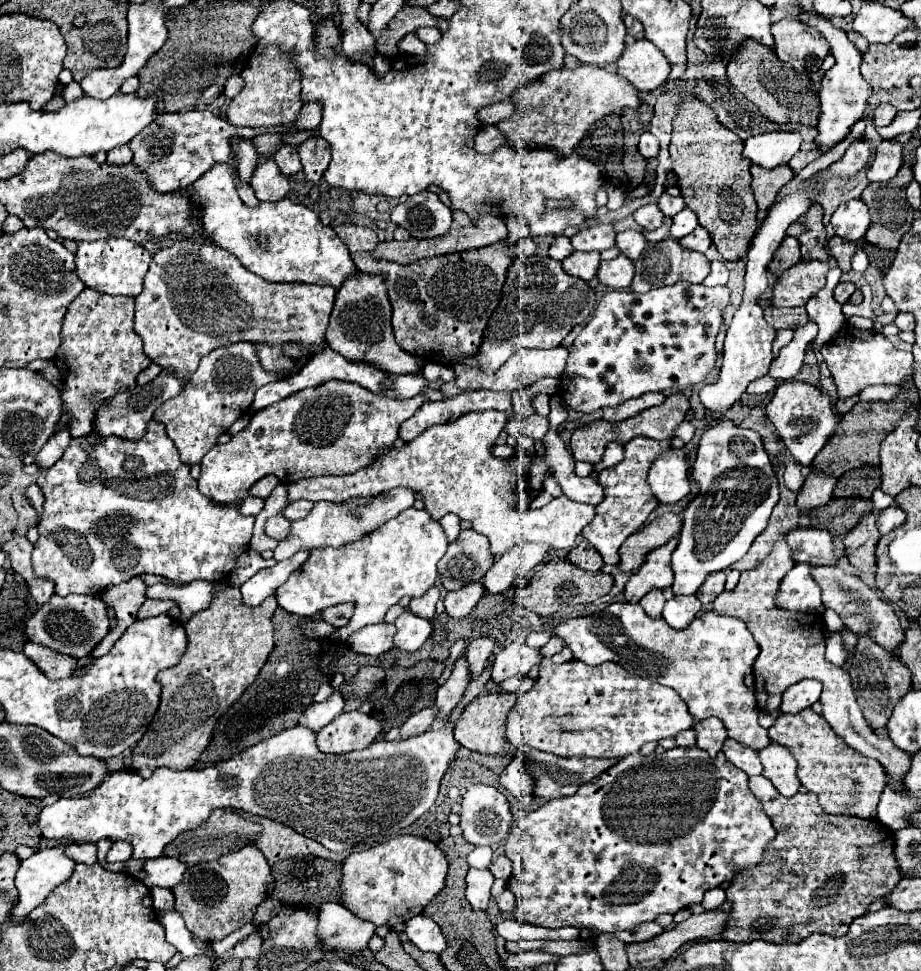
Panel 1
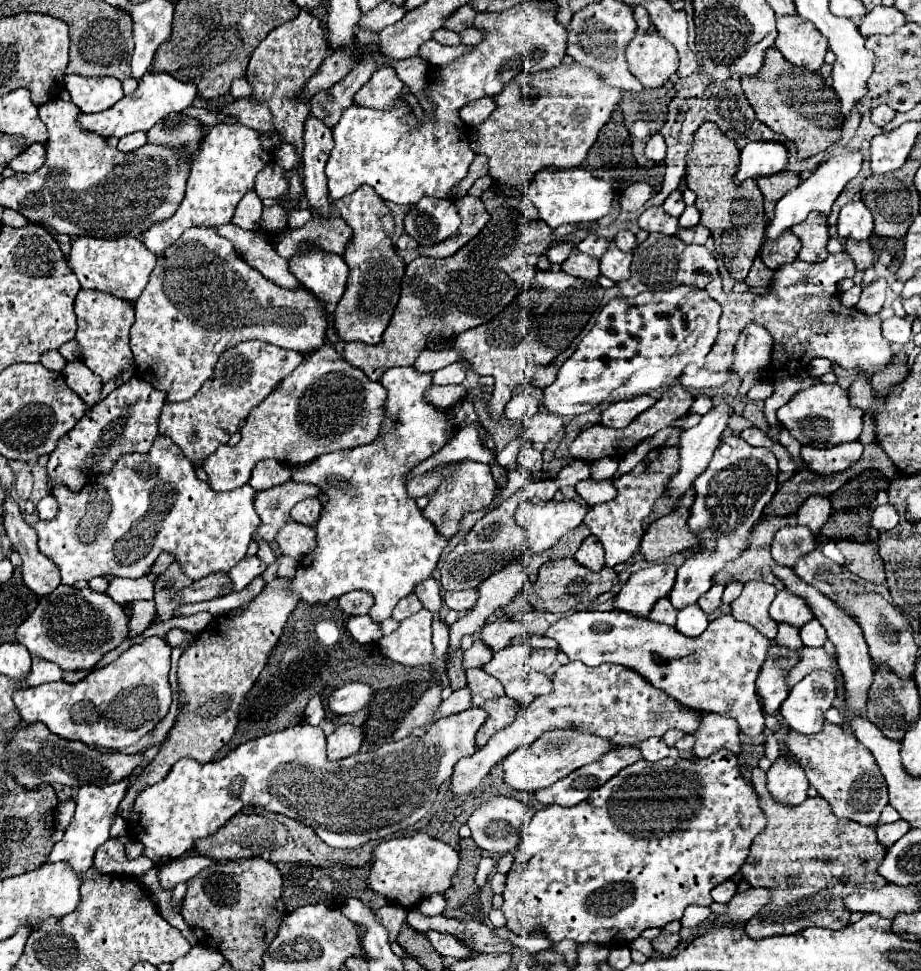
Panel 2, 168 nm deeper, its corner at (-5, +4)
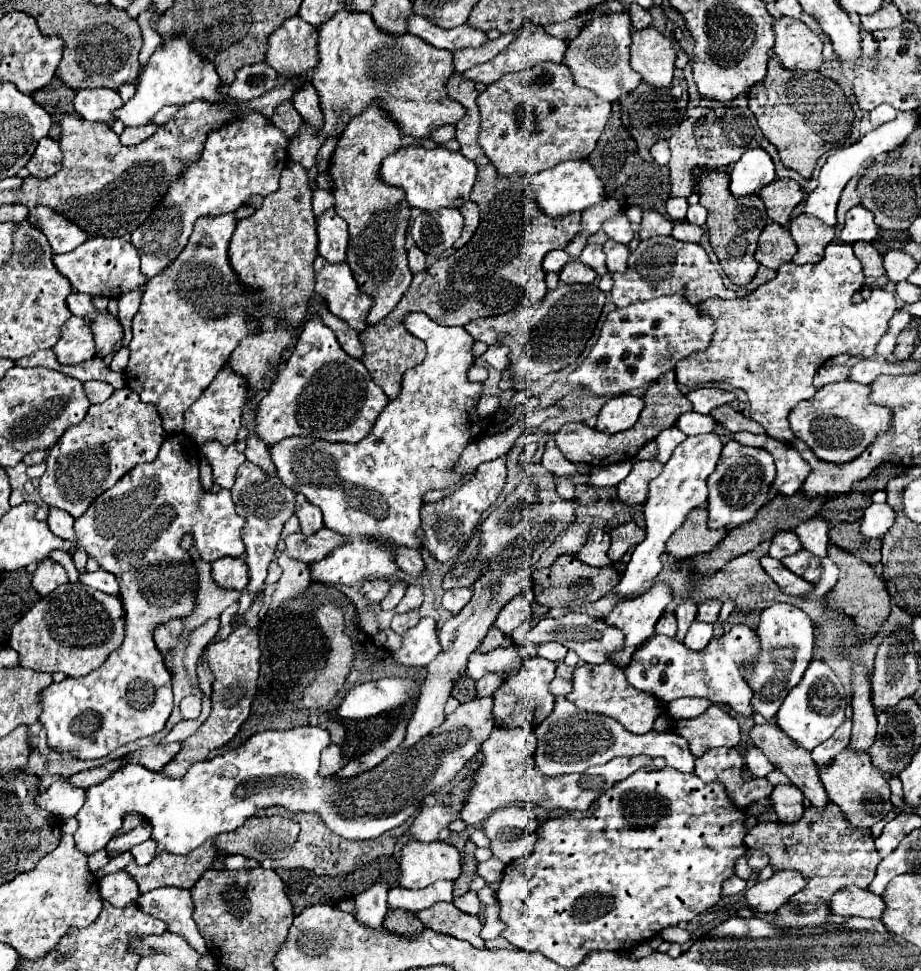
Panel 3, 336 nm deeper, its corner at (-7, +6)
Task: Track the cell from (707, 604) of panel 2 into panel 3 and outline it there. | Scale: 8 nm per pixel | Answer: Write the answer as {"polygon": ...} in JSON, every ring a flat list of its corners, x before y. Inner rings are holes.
{"polygon":[[708,600,708,602,700,604,696,618,702,620,702,622,716,622,718,612,720,612,720,606,722,606,720,600]]}

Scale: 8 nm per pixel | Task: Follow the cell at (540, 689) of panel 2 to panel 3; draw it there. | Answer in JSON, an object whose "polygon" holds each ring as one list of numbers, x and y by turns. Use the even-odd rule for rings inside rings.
{"polygon":[[554,678,554,680,550,682,550,692,552,692,554,696,566,696,570,688,572,688,572,684,570,684,568,680,562,680,562,678]]}

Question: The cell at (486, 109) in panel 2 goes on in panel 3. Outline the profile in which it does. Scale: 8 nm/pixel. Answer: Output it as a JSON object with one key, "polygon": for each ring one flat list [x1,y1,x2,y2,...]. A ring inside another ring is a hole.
{"polygon":[[346,8,338,10,328,22,324,22,320,26,318,54,320,54,320,62,318,62,316,70,312,72,312,84,320,96,320,108,324,112,324,130,320,130,320,134,312,134,312,130,308,130,308,126,302,126,298,130,298,136,292,138,292,142,288,146,290,160,300,162,306,170,312,168,316,152,322,146,322,142,328,136,342,132,344,126,348,124,348,120,352,116,356,116,358,112,362,112,366,108,366,104,372,102,372,98,382,98,382,104,388,110,388,114,400,124,400,128,406,134,414,136,414,138,428,136,434,128,444,126,444,124,458,124,466,116,464,106,460,102,450,100,448,92,446,92,448,74,454,72,452,52,428,46,422,38,416,38,412,34,402,34,402,36,384,34,374,26,374,20,370,14,352,12]]}

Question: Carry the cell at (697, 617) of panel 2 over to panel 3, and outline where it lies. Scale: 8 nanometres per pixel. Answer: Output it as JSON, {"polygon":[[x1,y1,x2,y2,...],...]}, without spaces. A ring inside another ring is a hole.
{"polygon":[[694,620,686,632,686,638,684,638,684,644,690,648,690,650,702,650,712,638,712,624,708,622,698,622]]}

